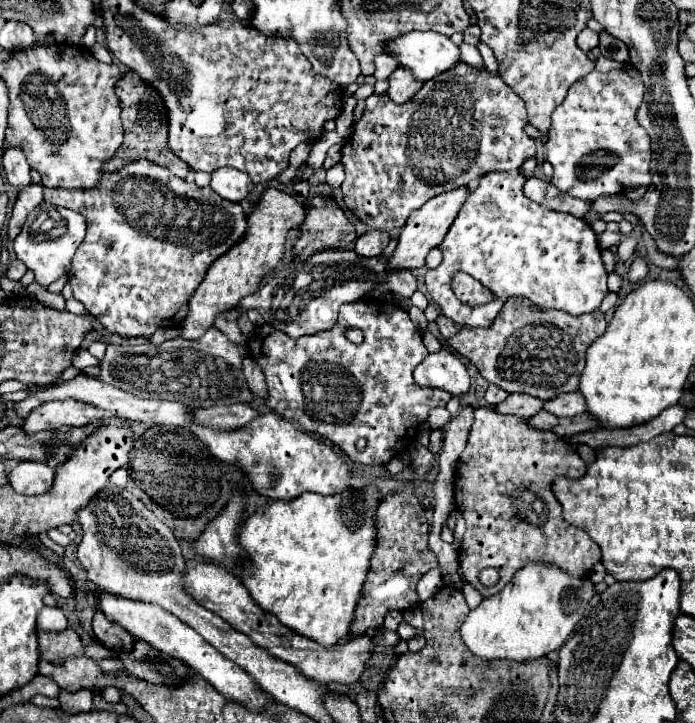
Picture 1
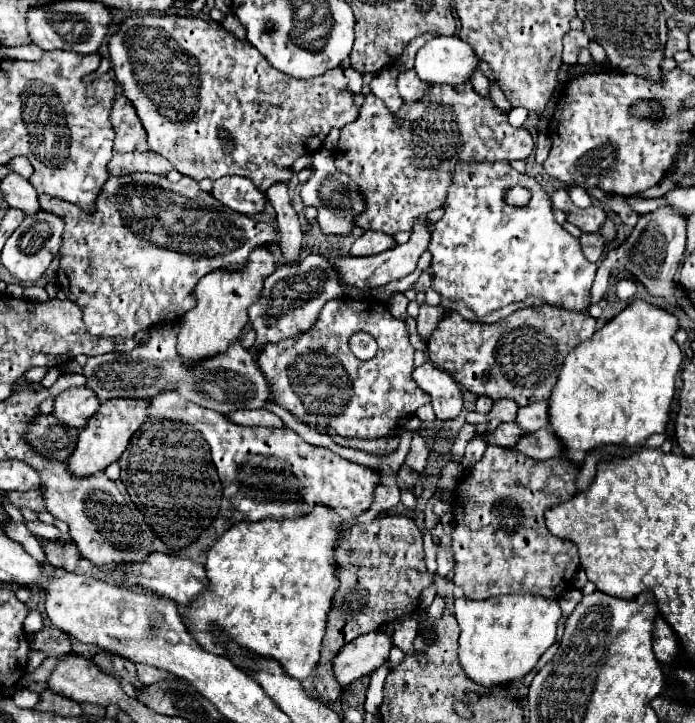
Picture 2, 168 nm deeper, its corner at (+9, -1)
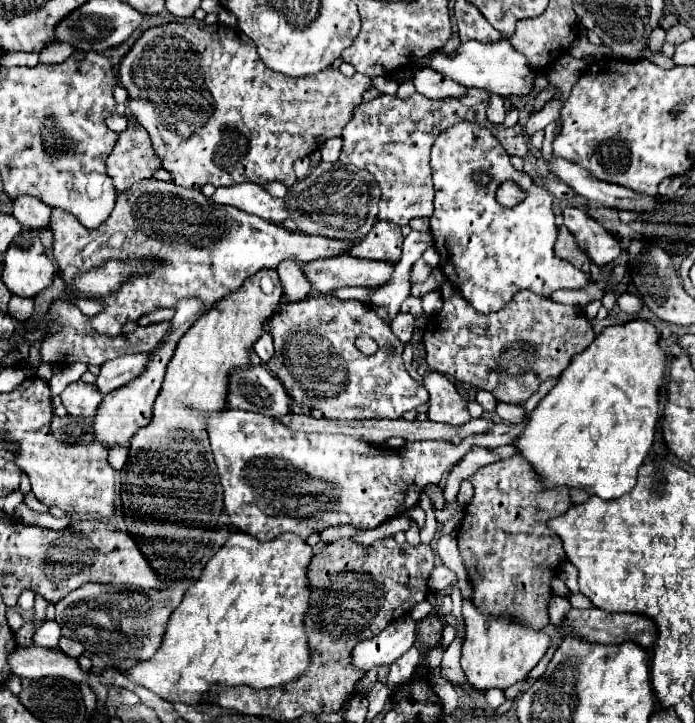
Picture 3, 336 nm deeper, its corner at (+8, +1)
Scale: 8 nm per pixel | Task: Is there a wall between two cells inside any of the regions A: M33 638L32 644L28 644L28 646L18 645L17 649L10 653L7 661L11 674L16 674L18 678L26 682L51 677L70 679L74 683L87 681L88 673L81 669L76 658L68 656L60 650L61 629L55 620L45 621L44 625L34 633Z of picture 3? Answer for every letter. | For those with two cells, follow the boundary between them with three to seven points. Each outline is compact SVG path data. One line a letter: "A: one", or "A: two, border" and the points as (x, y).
A: two, border (33, 643), (46, 646), (58, 647)

